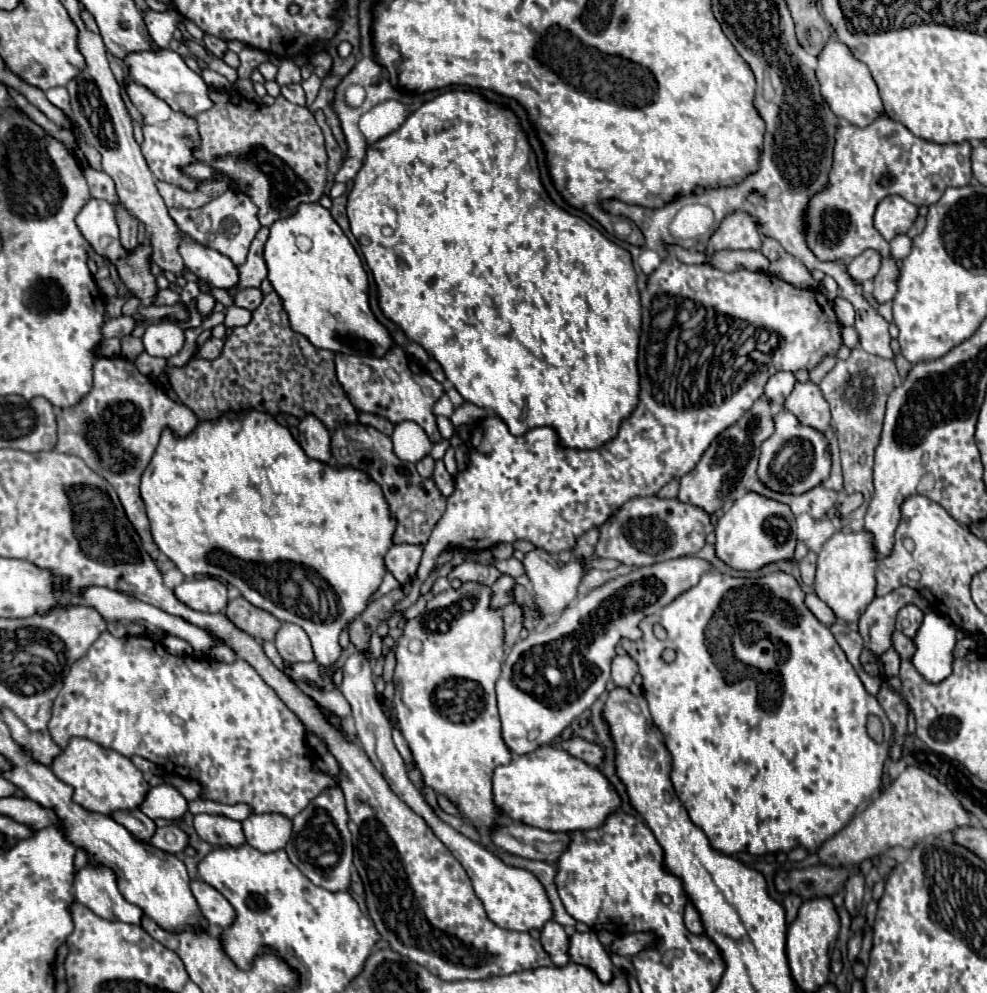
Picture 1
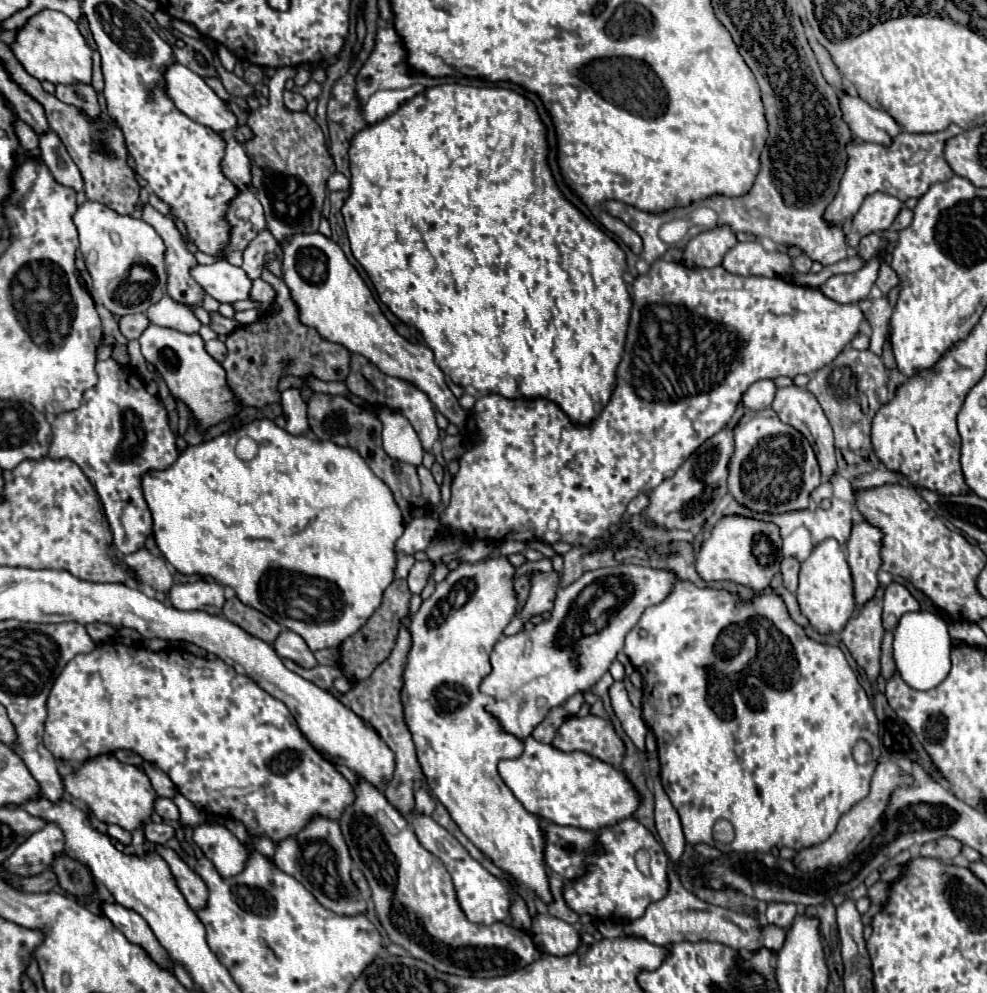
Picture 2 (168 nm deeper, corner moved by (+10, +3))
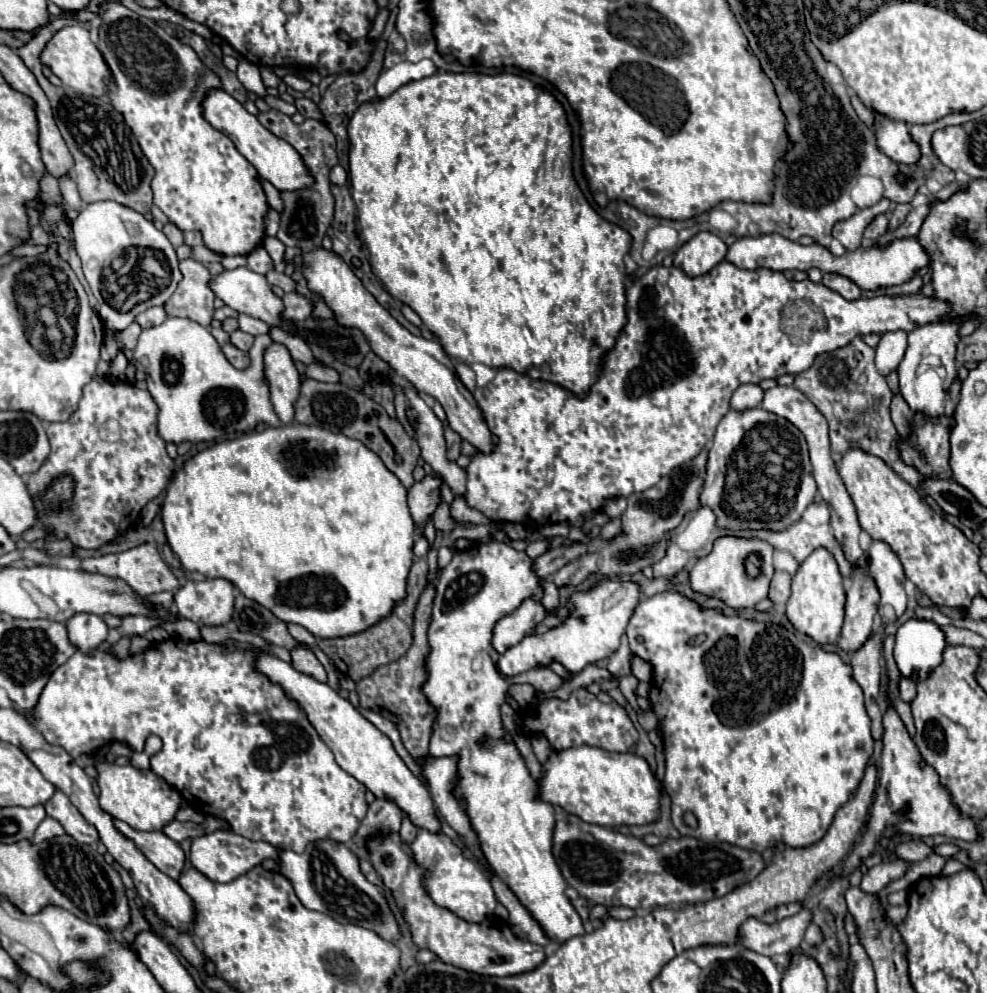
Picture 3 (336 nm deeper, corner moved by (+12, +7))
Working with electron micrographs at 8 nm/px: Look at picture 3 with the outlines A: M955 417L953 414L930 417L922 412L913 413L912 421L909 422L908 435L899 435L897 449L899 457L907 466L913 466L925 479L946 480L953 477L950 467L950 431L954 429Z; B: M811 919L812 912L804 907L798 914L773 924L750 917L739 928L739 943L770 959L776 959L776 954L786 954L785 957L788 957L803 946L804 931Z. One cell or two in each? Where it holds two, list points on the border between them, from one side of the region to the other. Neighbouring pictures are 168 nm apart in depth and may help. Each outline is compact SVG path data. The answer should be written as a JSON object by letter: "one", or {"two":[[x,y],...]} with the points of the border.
{"A":"one","B":"one"}

